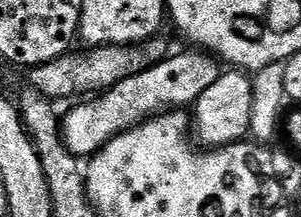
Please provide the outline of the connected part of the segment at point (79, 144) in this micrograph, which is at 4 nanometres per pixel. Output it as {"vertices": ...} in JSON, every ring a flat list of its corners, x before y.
{"vertices":[[186,47,183,53,178,53,175,57,174,54,168,55,160,63,140,71,140,75,132,75,128,79,116,83,111,89,105,90,101,95,78,103,83,103,83,105,68,110,66,118,64,115,60,121,62,140,65,141,68,151,73,153,74,156,79,159,89,159,115,134,126,133,130,129,135,129,143,121,163,111,170,111,175,107,193,106,194,102,200,99,200,95,204,95,204,91,208,91,208,87,212,87,212,83,216,83,216,79,220,79,222,72,224,72,224,69,217,57,197,47]]}

